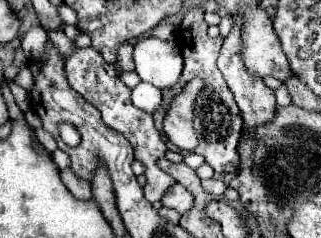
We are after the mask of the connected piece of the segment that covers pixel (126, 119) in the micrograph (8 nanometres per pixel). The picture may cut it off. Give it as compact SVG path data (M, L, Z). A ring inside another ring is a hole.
M75 48L67 56L67 60L65 60L65 72L67 72L67 80L69 80L71 88L75 92L79 92L87 102L91 102L101 112L103 122L109 128L121 132L131 142L131 146L135 150L135 160L143 162L143 166L147 168L145 170L147 186L143 188L145 198L151 204L157 202L167 192L167 188L173 184L173 178L157 168L157 160L165 156L167 148L165 148L163 140L159 138L159 132L153 126L153 118L133 106L133 102L131 102L131 88L127 88L117 78L113 64L106 63L101 54L94 48Z

